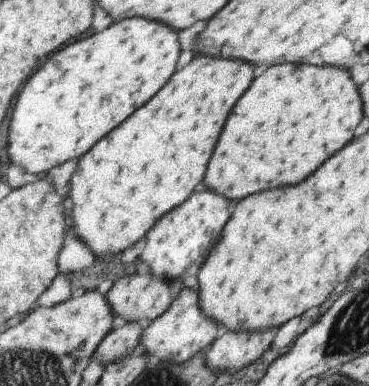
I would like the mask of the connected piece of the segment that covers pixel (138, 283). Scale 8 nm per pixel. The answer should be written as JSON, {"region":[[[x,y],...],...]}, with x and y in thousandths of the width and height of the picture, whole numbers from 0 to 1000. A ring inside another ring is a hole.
{"region":[[[390,699],[379,710],[363,707],[347,718],[331,718],[314,728],[287,759],[293,782],[312,819],[331,819],[339,837],[385,837],[398,842],[434,824],[461,798],[466,780],[482,762],[482,738],[466,728],[428,723],[409,702]]]}

